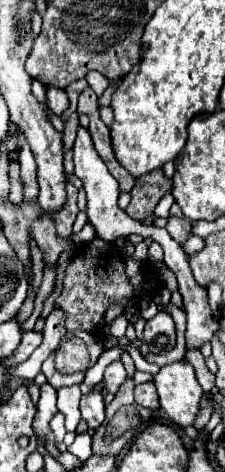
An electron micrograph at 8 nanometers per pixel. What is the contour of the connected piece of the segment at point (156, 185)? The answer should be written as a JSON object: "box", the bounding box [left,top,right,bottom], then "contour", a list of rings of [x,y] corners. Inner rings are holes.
{"box":[125,169,173,221],"contour":[[[153,169],[141,177],[135,179],[135,187],[131,189],[131,203],[125,209],[129,213],[129,217],[145,221],[153,215],[157,201],[171,191],[173,181],[169,177],[165,177],[163,169]]]}

